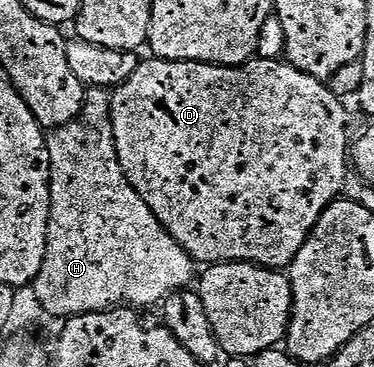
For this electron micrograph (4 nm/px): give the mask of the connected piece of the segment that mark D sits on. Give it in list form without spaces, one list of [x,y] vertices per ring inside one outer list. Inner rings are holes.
[[[149,57],[146,63],[145,60],[138,62],[135,73],[131,73],[123,86],[112,92],[109,100],[113,140],[119,165],[123,165],[127,181],[135,189],[135,193],[139,193],[139,197],[147,201],[151,213],[159,217],[167,233],[171,233],[171,237],[179,241],[182,249],[201,265],[255,263],[258,267],[288,268],[312,233],[321,214],[342,194],[345,186],[345,163],[347,167],[347,160],[351,155],[351,135],[349,139],[349,131],[345,128],[344,105],[337,100],[337,95],[329,88],[328,82],[311,77],[280,58],[261,58],[254,57],[240,67],[219,67],[215,63],[173,63],[169,59]]]

